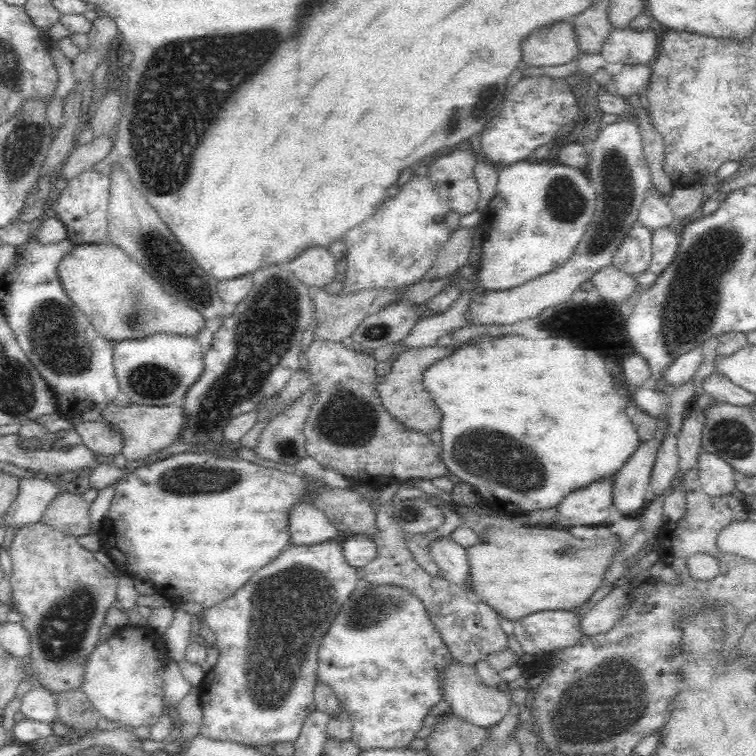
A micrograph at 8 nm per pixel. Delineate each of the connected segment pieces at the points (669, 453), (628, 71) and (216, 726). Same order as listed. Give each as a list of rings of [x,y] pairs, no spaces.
[[[670,434],[670,438],[660,446],[660,452],[656,457],[651,474],[652,482],[649,486],[651,498],[664,496],[664,492],[672,486],[672,480],[678,472],[677,438]]]
[[[651,63],[624,64],[619,75],[612,76],[610,88],[628,99],[640,98],[650,84]]]
[[[328,543],[314,546],[291,545],[278,558],[264,566],[263,569],[250,578],[250,580],[236,591],[230,598],[202,610],[203,619],[214,632],[216,645],[219,647],[219,658],[214,668],[204,673],[204,678],[198,684],[200,709],[202,709],[202,724],[200,724],[199,736],[213,741],[228,741],[244,746],[253,746],[255,749],[272,748],[277,744],[294,744],[300,736],[304,719],[309,713],[306,707],[314,701],[315,688],[319,684],[320,643],[328,632],[330,625],[340,607],[348,600],[355,589],[358,578],[358,567],[352,566],[343,555],[341,543]]]

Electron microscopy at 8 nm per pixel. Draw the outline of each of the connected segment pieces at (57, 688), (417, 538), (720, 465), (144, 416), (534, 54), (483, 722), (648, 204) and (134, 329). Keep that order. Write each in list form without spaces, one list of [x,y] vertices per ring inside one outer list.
[[[42,522],[22,528],[15,534],[9,556],[13,562],[13,572],[8,603],[12,611],[22,616],[18,625],[28,633],[30,648],[25,660],[28,678],[34,677],[36,686],[53,693],[80,690],[92,653],[108,633],[104,623],[106,614],[112,606],[118,605],[119,578],[102,565],[92,551],[81,546],[75,536],[53,530]]]
[[[438,527],[424,534],[408,535],[404,543],[414,554],[420,566],[423,566],[430,574],[440,575],[438,563],[435,561],[434,546],[435,542],[442,541],[443,538],[440,527]]]
[[[702,451],[695,466],[700,487],[708,496],[738,494],[736,481],[740,473],[719,456]]]
[[[174,404],[169,406],[143,406],[136,405],[122,410],[122,412],[113,412],[115,408],[101,408],[102,414],[106,417],[112,417],[126,435],[126,444],[121,454],[126,457],[128,462],[136,462],[148,458],[150,454],[156,454],[174,442],[182,440],[182,433],[188,426],[188,415],[186,415],[186,406]]]
[[[571,19],[540,26],[523,46],[523,60],[532,67],[563,65],[579,53],[578,31]]]
[[[455,662],[451,668],[450,677],[447,678],[447,697],[445,700],[451,704],[454,716],[461,718],[481,726],[482,728],[489,729],[502,722],[504,716],[510,708],[510,698],[504,693],[504,687],[488,688],[482,684],[482,681],[474,675],[472,668]]]
[[[656,191],[647,192],[638,222],[652,234],[662,229],[673,228],[676,224],[671,208],[666,204],[666,200],[658,197]]]
[[[112,242],[78,244],[63,258],[59,275],[72,302],[84,311],[98,334],[114,344],[156,336],[197,340],[204,329],[211,327],[211,321],[199,310],[166,294],[148,271]]]

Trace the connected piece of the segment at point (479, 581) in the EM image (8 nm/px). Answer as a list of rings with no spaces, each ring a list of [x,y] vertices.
[[[459,505],[455,506],[455,509],[466,527],[479,531],[485,537],[480,544],[467,547],[471,582],[475,588],[473,595],[476,599],[489,603],[499,612],[499,616],[507,617],[511,621],[543,610],[578,610],[582,604],[592,600],[592,594],[596,594],[598,588],[602,588],[604,578],[608,580],[612,564],[622,561],[620,558],[623,552],[620,553],[620,548],[626,549],[626,541],[615,534],[608,538],[576,538],[568,528],[558,530],[516,524],[513,516],[503,516],[499,512],[494,515],[483,515],[472,505]]]

